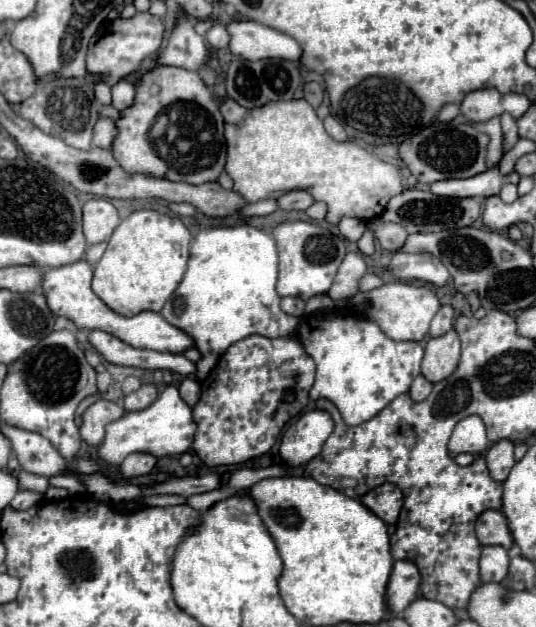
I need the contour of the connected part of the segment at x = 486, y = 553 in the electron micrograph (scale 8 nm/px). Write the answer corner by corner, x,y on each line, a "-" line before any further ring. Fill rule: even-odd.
485,546
481,552
479,566
483,582
503,582
509,566
507,550
503,546

